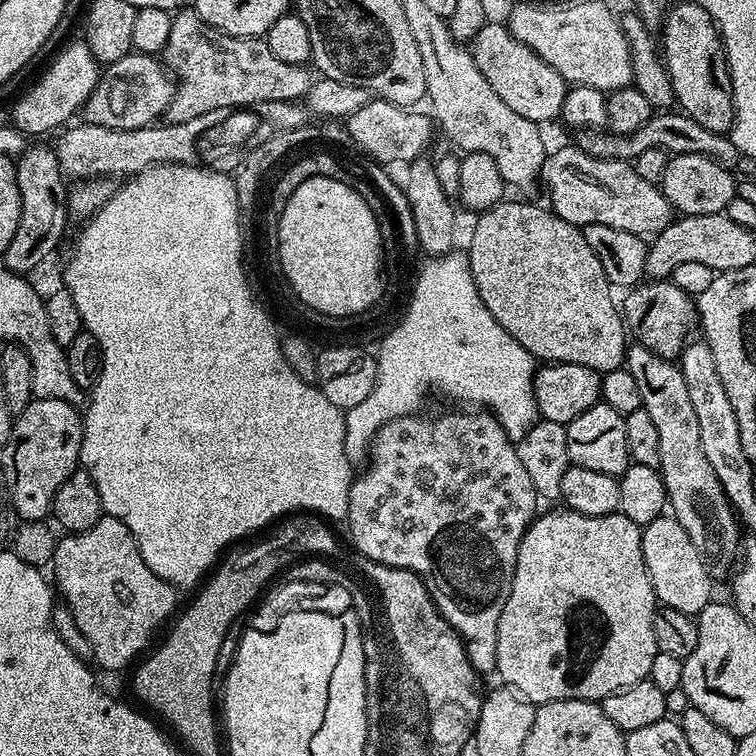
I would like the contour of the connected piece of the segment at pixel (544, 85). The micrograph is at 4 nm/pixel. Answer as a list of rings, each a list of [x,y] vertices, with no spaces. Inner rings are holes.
[[[485,23],[478,34],[470,42],[470,51],[478,70],[482,70],[482,78],[490,82],[490,90],[514,110],[514,114],[522,114],[522,118],[530,118],[535,124],[547,125],[547,120],[556,120],[562,110],[562,102],[566,98],[569,85],[530,46],[518,42],[508,28],[507,23]]]

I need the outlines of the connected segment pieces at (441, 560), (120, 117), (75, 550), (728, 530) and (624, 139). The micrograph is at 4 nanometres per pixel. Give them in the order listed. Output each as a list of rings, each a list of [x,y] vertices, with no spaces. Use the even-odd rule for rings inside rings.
[[[487,410],[460,411],[464,412],[444,412],[441,416],[424,416],[425,414],[399,416],[383,424],[372,439],[370,455],[363,469],[365,472],[361,476],[359,473],[350,486],[350,506],[346,525],[348,524],[348,536],[352,539],[353,546],[361,552],[360,556],[363,559],[395,568],[409,568],[414,574],[418,574],[418,578],[422,578],[434,606],[442,614],[442,618],[446,618],[446,622],[450,622],[452,629],[460,635],[470,666],[474,666],[474,670],[478,673],[492,674],[496,672],[498,662],[498,618],[502,618],[506,598],[510,598],[510,586],[518,562],[518,546],[526,530],[538,515],[538,509],[536,509],[538,495],[530,475],[526,472],[526,467],[522,466],[522,461],[516,453],[514,441],[496,421],[496,417]]]
[[[131,51],[101,71],[100,81],[84,103],[82,120],[86,124],[122,130],[147,128],[167,113],[175,92],[173,77],[156,56]]]
[[[107,514],[101,515],[100,521],[90,526],[90,530],[64,534],[57,539],[50,572],[56,575],[54,588],[59,599],[60,596],[64,599],[61,600],[63,607],[68,608],[70,614],[74,614],[78,630],[82,630],[82,634],[86,634],[86,642],[90,642],[92,660],[112,672],[126,667],[147,646],[148,639],[156,632],[156,627],[168,615],[171,617],[177,611],[177,589],[158,578],[158,574],[154,574],[154,570],[146,566],[140,547],[136,545],[136,537],[130,534],[125,524],[118,522],[118,518]]]
[[[633,343],[628,349],[626,367],[638,381],[643,408],[658,429],[658,451],[662,453],[658,471],[666,486],[671,515],[676,517],[682,530],[690,534],[690,542],[694,542],[705,561],[713,565],[730,563],[732,547],[742,533],[742,525],[722,490],[722,482],[718,482],[718,474],[714,474],[714,466],[710,466],[706,454],[702,454],[698,417],[694,415],[694,405],[690,403],[686,378],[682,378],[679,363]]]
[[[660,110],[657,111],[653,116],[650,117],[647,124],[644,124],[641,126],[638,130],[634,130],[633,132],[627,132],[624,136],[618,136],[615,132],[611,130],[597,130],[594,128],[585,128],[583,131],[579,133],[580,140],[578,140],[578,147],[582,149],[586,154],[590,154],[594,158],[598,158],[599,160],[626,160],[629,162],[636,162],[639,161],[641,158],[639,156],[644,156],[647,154],[648,151],[651,150],[651,148],[661,148],[662,151],[668,152],[667,154],[671,154],[672,156],[681,156],[682,154],[702,154],[706,158],[710,158],[714,162],[718,162],[722,166],[726,166],[727,168],[735,169],[737,167],[736,163],[740,162],[742,160],[742,157],[740,155],[740,151],[738,150],[738,146],[734,146],[734,142],[732,141],[731,135],[725,134],[723,132],[715,132],[714,130],[706,130],[706,126],[702,126],[699,124],[699,122],[694,122],[694,118],[690,118],[685,112],[681,112],[679,110]]]

